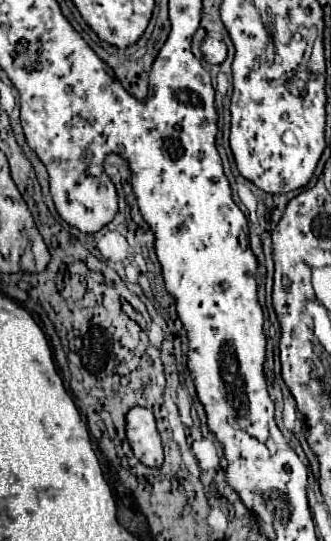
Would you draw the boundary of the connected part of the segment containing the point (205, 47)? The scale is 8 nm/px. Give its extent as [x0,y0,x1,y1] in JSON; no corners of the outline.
[201,38,227,64]

